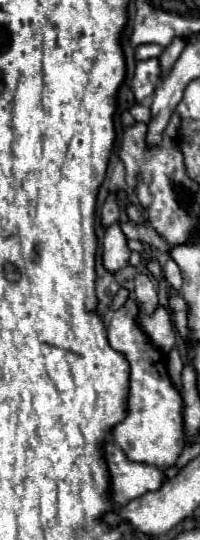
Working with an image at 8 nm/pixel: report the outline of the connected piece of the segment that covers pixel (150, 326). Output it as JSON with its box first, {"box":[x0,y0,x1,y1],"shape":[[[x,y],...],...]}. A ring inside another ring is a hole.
{"box":[139,306,177,354],"shape":[[[159,306],[151,318],[143,312],[139,312],[139,316],[143,320],[145,334],[149,334],[149,340],[153,342],[153,346],[169,354],[171,348],[177,344],[177,336],[175,336],[175,328],[173,328],[169,310],[165,306]]]}

